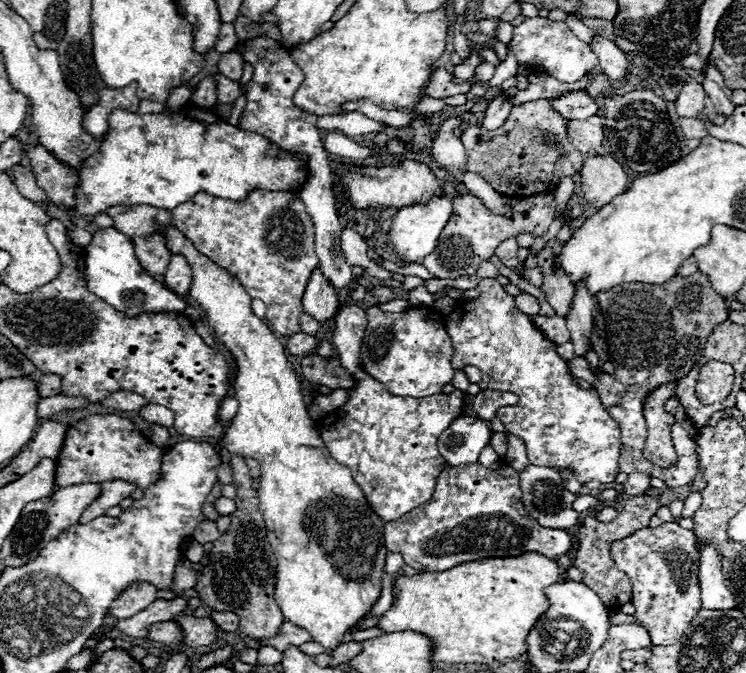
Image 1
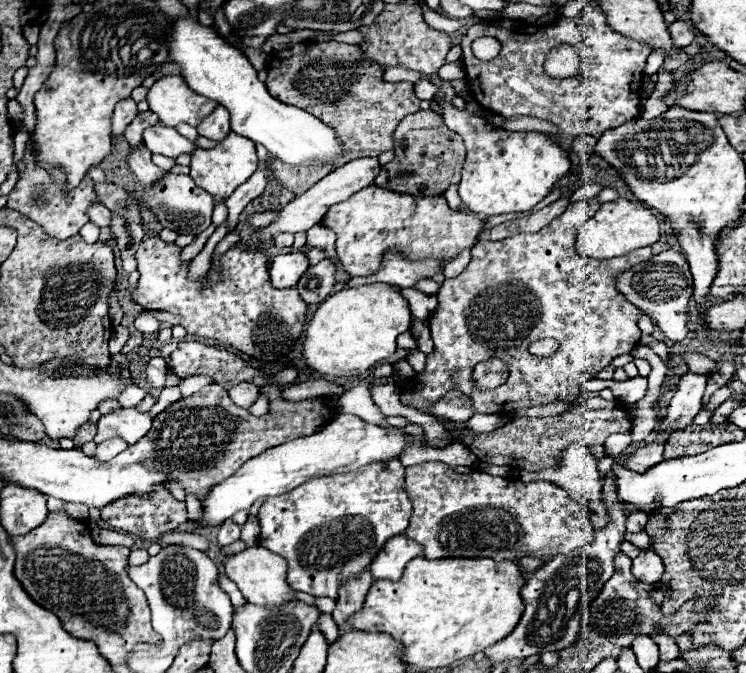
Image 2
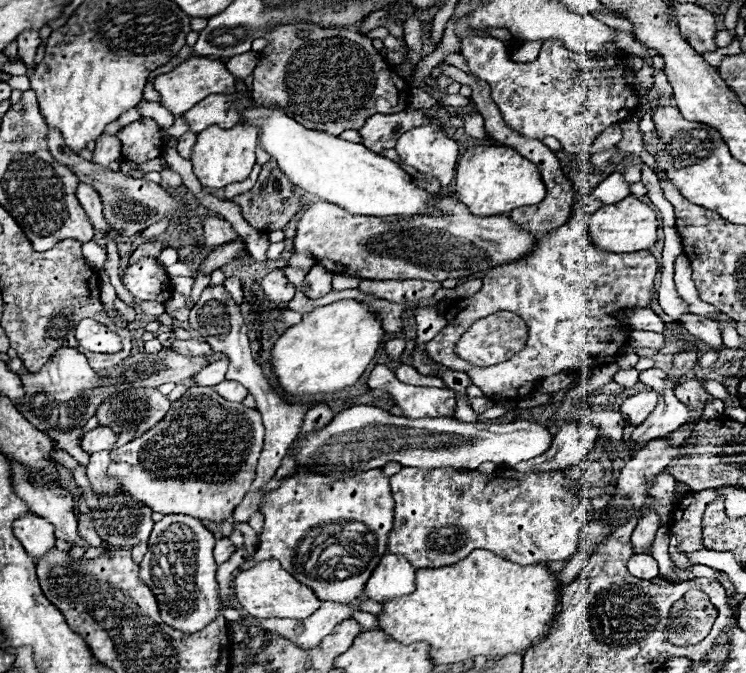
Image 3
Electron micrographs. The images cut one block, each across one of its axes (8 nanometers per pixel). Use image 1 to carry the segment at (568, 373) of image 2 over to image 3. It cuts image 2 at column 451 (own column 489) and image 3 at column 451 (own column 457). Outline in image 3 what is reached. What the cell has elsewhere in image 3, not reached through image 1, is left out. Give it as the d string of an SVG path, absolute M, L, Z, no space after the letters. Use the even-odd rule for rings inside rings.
M620 170L610 174L592 190L592 194L574 204L568 224L538 240L532 256L492 268L482 278L484 286L480 292L464 300L454 300L444 312L448 320L446 328L442 328L426 344L426 352L442 366L466 372L488 398L524 398L546 376L562 370L576 371L614 362L614 356L628 340L630 328L626 328L622 320L614 320L610 316L620 308L650 306L656 258L648 250L634 254L612 254L600 250L588 238L586 226L588 216L598 208L616 204L626 196L630 196L630 182L624 180L624 172ZM498 310L508 310L524 318L528 326L526 346L510 360L490 368L476 368L460 360L454 354L454 346L462 332L466 332L474 320Z

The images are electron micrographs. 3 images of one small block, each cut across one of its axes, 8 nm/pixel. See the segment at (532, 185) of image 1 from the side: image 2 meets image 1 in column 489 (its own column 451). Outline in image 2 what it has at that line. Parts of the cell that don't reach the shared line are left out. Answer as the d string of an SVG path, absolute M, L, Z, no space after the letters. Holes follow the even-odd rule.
M420 110L408 114L400 120L392 136L396 140L394 160L382 166L382 172L376 176L374 184L392 192L424 198L424 196L440 196L446 192L450 184L460 182L460 170L466 158L466 148L462 136L446 128L440 114L436 114L434 110Z

